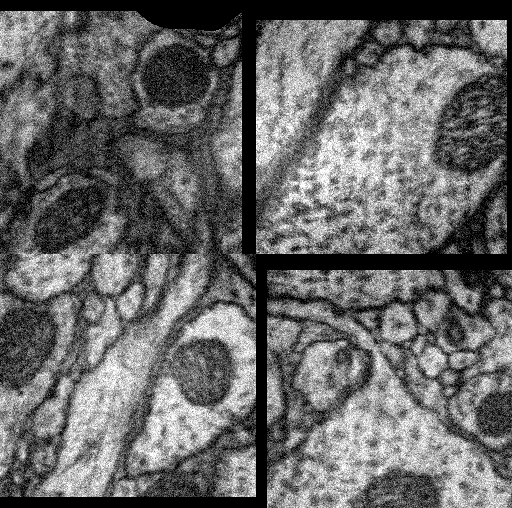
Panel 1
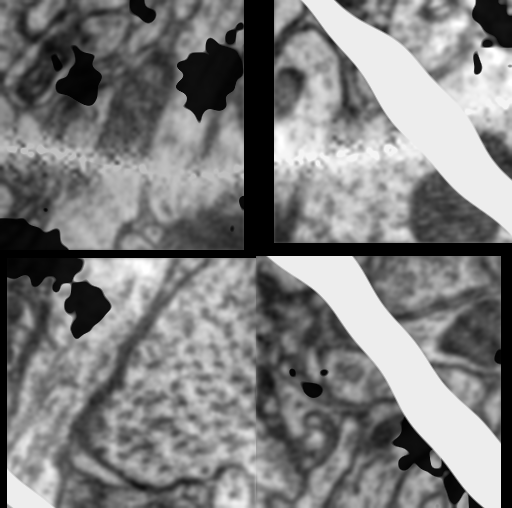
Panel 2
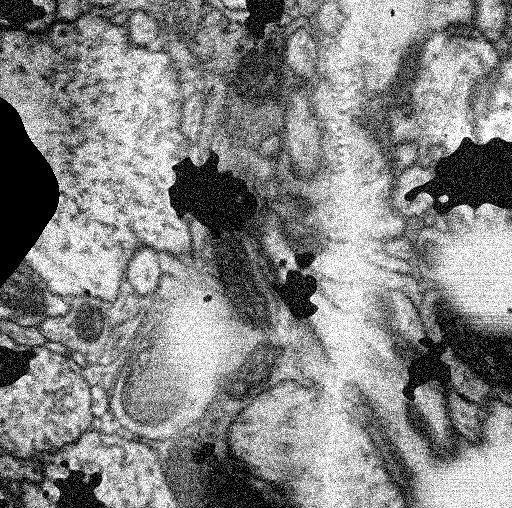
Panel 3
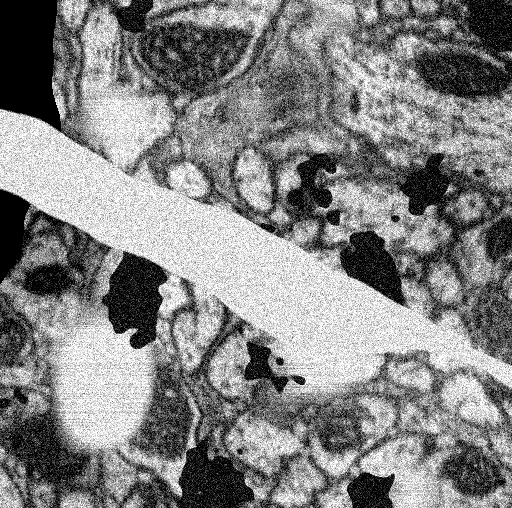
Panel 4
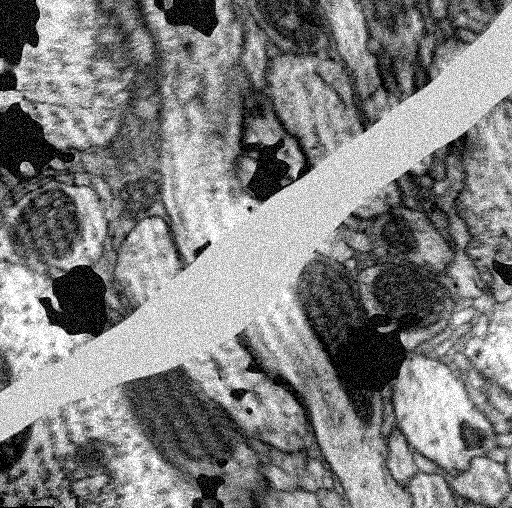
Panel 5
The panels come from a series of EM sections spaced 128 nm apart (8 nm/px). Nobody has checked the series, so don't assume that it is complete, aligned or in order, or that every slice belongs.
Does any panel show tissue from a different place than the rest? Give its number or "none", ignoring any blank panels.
4

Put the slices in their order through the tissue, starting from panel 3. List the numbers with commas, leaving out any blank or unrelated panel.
3, 5, 2, 1

